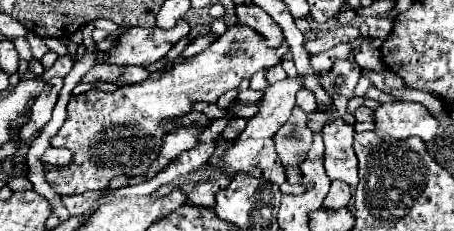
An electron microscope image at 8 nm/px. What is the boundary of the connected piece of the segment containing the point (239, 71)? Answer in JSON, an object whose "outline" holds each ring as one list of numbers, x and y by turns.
{"outline":[[233,25,191,61,173,65,159,81,123,85,115,93,87,91,73,95,67,105,67,119,51,139,53,147,71,149,73,159,65,169,45,167,47,183,59,195,83,193,89,189,103,189,111,177,121,173,143,173,145,165,157,157,161,137,167,133,159,127,163,119,175,119,189,113,195,101,215,103,219,95,239,87,243,79,251,79,257,71,277,65,285,53,289,53,285,39,279,47,269,47,265,37,255,29]]}

